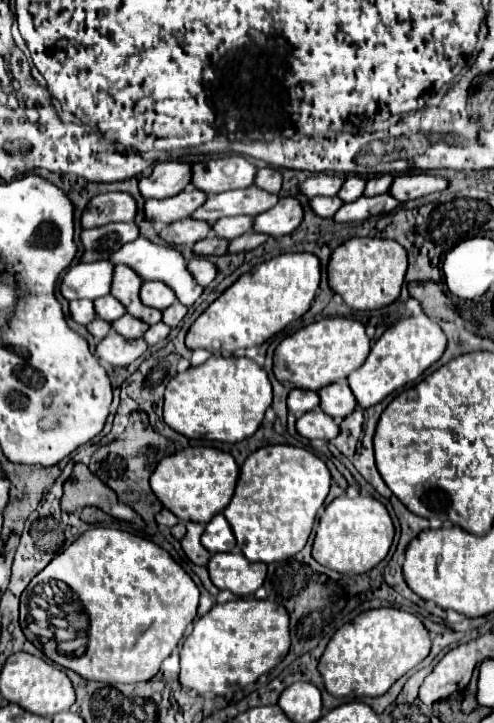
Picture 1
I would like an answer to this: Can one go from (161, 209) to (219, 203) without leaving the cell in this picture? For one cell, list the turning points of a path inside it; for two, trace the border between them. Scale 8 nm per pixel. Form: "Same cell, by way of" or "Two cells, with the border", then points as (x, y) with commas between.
Two cells, with the border (190, 217), (194, 210), (197, 210), (206, 202), (207, 195)

